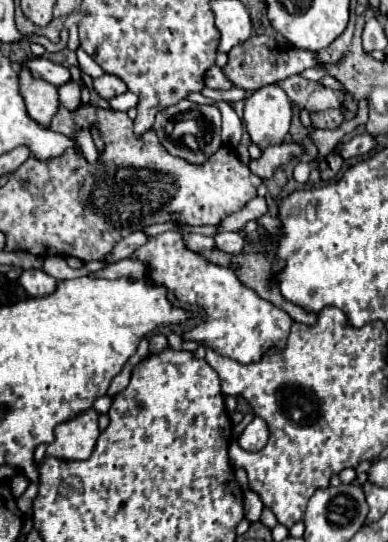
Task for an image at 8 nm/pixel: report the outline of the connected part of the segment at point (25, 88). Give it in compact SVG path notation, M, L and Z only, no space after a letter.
M19 66L19 88L29 116L39 124L49 126L59 108L57 88L41 78L33 78L27 66Z

